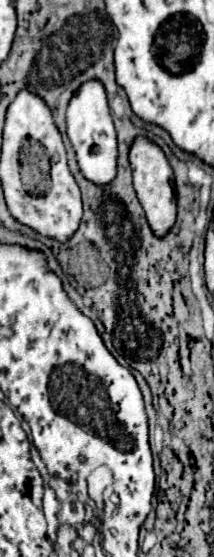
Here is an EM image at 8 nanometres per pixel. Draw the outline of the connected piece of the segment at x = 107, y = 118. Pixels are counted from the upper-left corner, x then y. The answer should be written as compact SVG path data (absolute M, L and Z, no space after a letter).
M86 81L76 89L66 113L68 121L68 139L76 149L80 171L86 179L96 185L106 185L116 177L116 129L112 123L112 115L108 109L108 99L104 85L100 81Z

